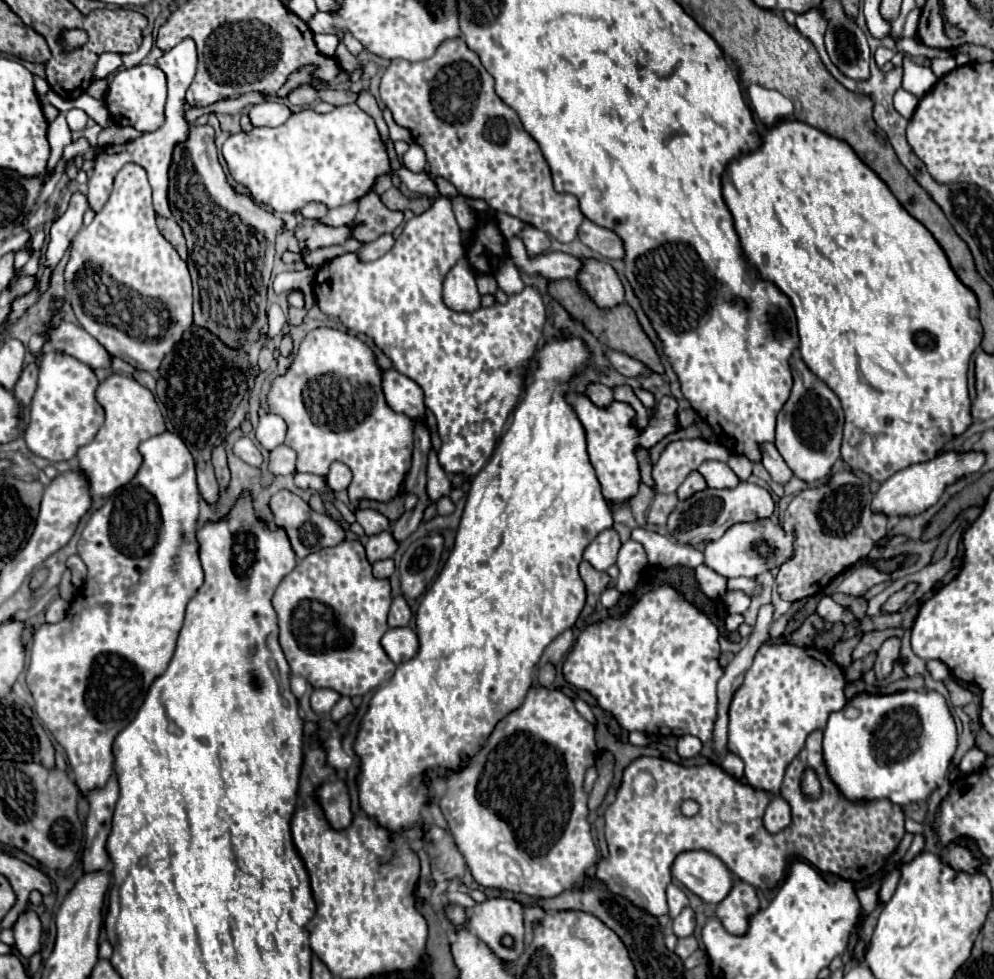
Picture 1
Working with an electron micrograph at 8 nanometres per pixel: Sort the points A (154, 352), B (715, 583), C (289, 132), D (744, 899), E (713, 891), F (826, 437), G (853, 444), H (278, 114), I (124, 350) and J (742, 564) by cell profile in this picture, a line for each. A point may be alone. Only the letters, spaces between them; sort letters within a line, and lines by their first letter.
A I
B
C
D
E
F
G
H
J

